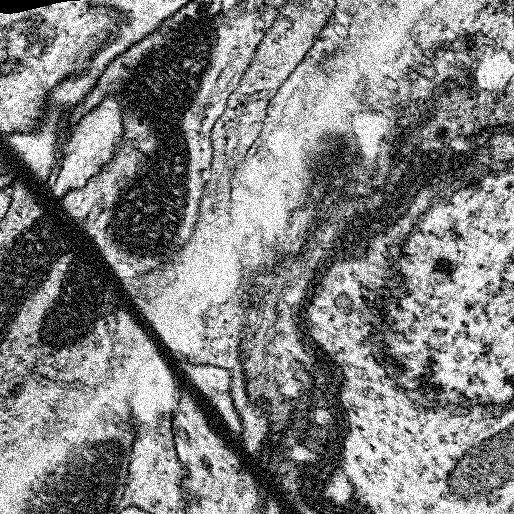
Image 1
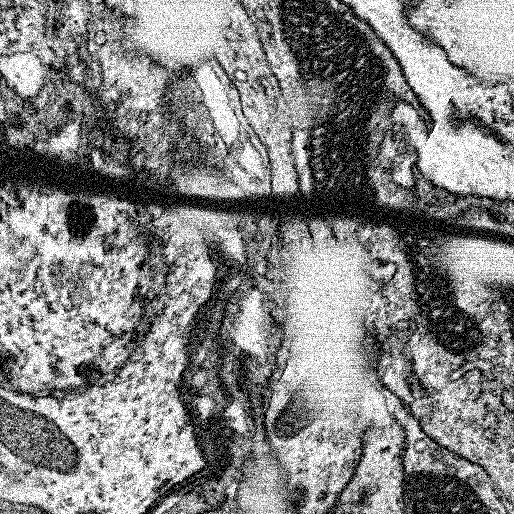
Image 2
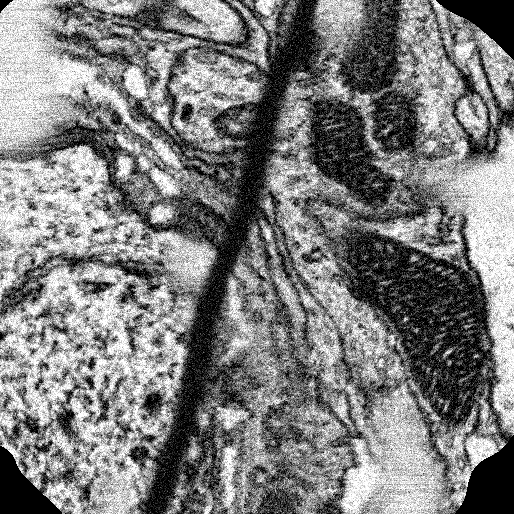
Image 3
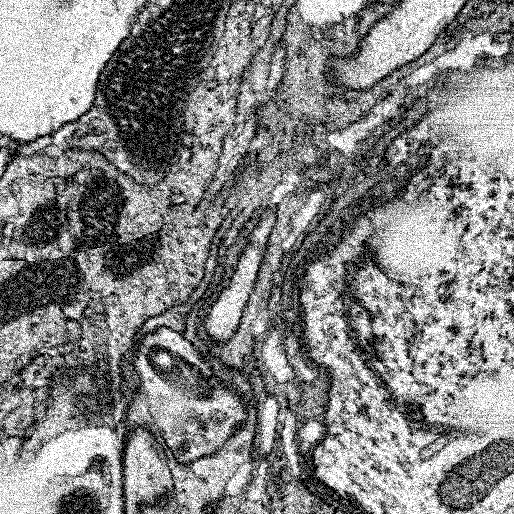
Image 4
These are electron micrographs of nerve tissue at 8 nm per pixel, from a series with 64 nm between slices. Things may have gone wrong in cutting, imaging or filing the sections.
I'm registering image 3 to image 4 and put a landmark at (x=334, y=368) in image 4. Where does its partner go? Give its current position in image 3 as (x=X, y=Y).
(x=158, y=227)

